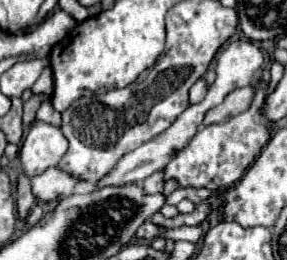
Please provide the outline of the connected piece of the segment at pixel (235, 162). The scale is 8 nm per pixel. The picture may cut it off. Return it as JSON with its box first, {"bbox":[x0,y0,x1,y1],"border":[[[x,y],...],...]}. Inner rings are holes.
{"bbox":[151,84,269,228],"border":[[[265,84],[257,88],[251,106],[245,112],[241,112],[241,116],[233,116],[223,124],[209,124],[201,128],[191,138],[191,142],[181,152],[177,152],[177,156],[165,166],[165,178],[175,178],[179,186],[185,186],[185,188],[207,188],[211,196],[201,200],[191,214],[177,214],[175,218],[163,218],[161,214],[155,214],[151,222],[165,228],[179,228],[179,226],[195,226],[205,220],[211,206],[217,202],[221,188],[231,188],[235,182],[239,182],[247,172],[249,164],[255,160],[255,156],[269,140],[269,132],[265,124],[259,120],[259,108],[263,100],[265,100]]]}

